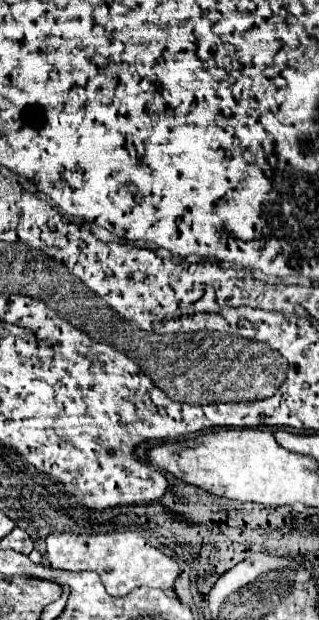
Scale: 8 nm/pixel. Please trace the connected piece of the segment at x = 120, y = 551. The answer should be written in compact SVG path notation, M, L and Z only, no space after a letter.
M123 531L109 535L75 535L75 533L51 533L46 538L46 550L51 567L65 571L97 571L111 597L125 597L135 587L157 587L171 591L177 579L179 565L159 551L151 541L139 533Z

